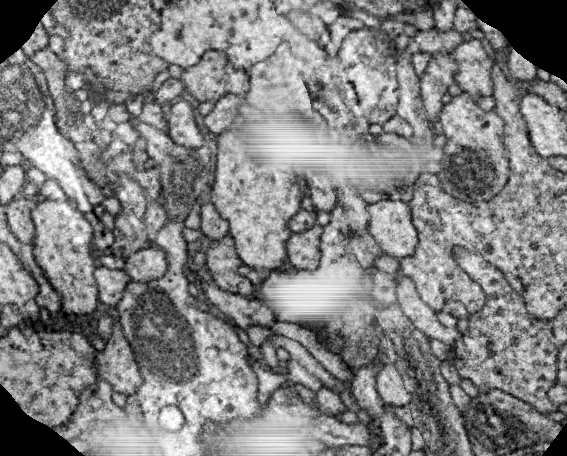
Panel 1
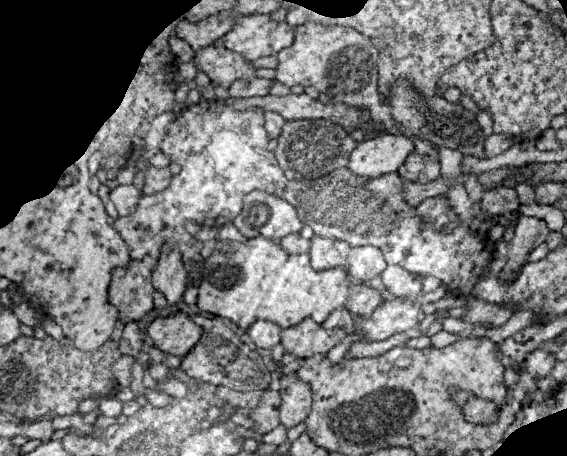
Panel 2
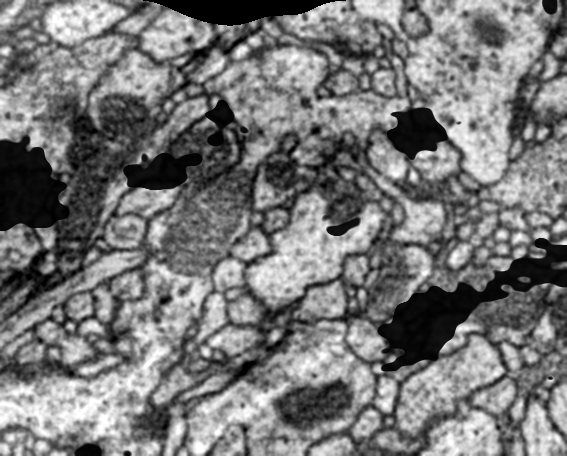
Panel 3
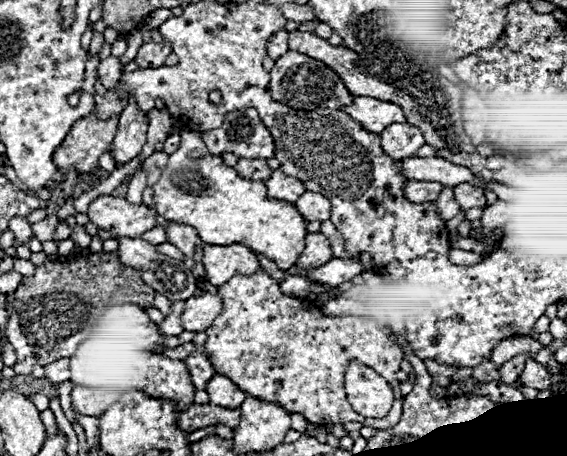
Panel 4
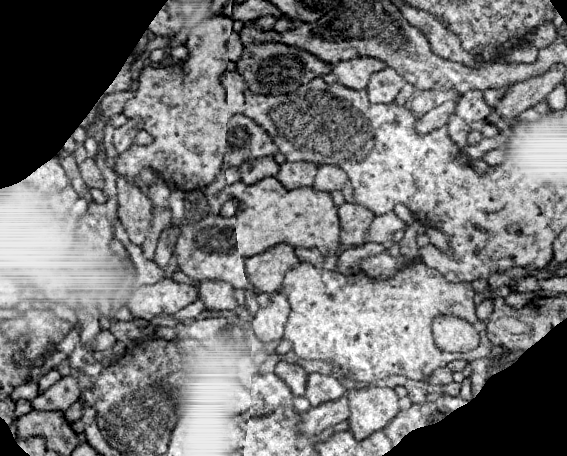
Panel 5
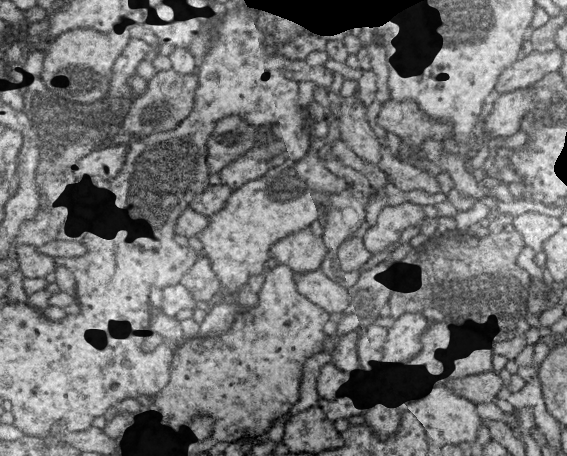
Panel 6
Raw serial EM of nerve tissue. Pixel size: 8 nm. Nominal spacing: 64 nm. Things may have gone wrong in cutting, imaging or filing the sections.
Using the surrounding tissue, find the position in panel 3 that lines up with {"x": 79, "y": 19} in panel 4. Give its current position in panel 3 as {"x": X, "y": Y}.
{"x": 400, "y": 26}

